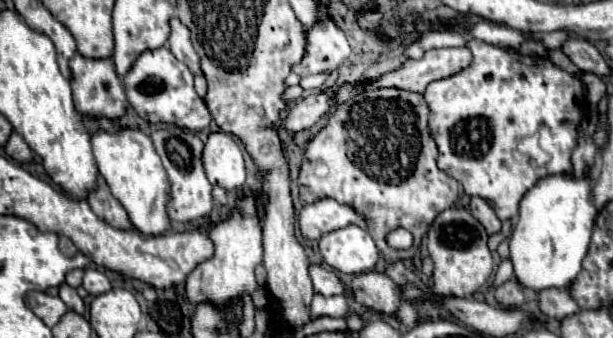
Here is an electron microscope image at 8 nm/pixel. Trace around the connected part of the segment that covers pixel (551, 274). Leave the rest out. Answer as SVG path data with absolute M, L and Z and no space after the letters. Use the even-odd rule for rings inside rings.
M554 175L540 179L532 187L522 203L520 217L510 237L510 261L514 265L514 277L532 289L534 293L552 287L568 287L582 269L582 259L588 251L596 207L590 197L592 189L588 179L576 179L572 175Z

